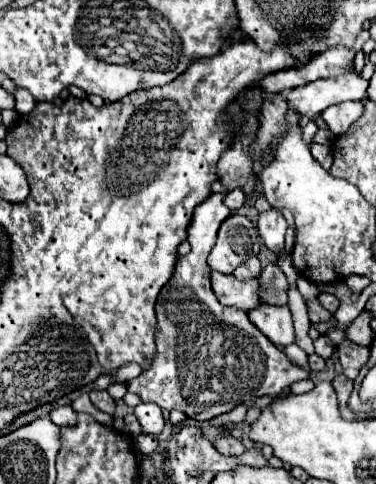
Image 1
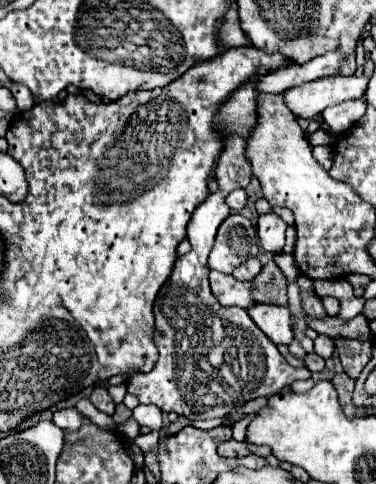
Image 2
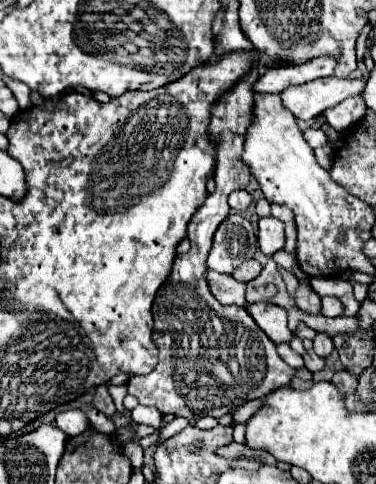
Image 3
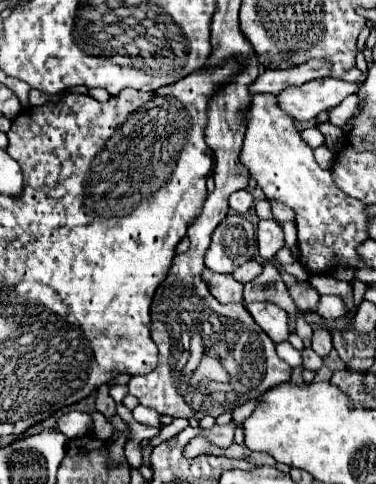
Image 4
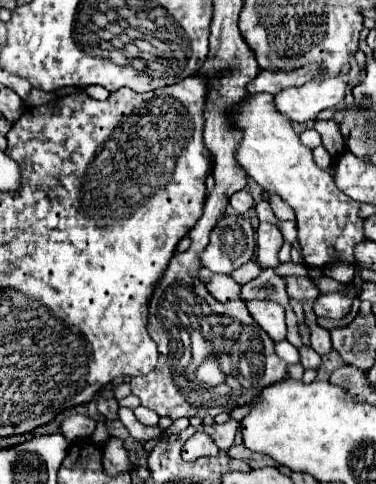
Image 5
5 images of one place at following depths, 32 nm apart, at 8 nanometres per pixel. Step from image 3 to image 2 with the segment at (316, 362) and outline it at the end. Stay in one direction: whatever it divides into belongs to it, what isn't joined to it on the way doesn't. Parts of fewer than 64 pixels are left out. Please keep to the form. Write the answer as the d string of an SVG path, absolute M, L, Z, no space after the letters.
M314 352L306 354L304 364L306 364L306 368L308 368L310 372L320 372L320 370L324 370L324 358L320 358L320 356L314 354Z

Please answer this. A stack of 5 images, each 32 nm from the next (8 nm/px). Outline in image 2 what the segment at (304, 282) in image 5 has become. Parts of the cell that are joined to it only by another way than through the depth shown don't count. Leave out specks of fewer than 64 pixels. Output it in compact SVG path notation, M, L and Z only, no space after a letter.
M300 292L300 302L302 302L302 308L304 308L304 312L308 316L312 316L312 318L324 318L326 316L326 312L322 308L322 302L320 302L320 298L316 294Z

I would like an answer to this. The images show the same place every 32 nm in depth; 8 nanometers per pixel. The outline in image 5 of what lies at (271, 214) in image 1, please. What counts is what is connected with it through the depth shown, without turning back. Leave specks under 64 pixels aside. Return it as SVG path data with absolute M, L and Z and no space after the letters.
M260 222L258 230L256 230L256 244L258 244L258 252L256 252L256 264L266 270L266 268L276 268L280 264L278 260L278 250L282 246L284 238L278 226L268 224L268 222Z

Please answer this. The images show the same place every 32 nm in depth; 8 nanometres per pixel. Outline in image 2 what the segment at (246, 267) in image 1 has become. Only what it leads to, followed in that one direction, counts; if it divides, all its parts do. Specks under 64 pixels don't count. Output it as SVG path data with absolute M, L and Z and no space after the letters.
M250 258L250 260L246 260L244 264L240 264L240 266L232 272L232 276L234 276L236 280L250 282L250 280L254 280L254 278L260 274L260 270L262 270L262 264L258 262L258 258Z

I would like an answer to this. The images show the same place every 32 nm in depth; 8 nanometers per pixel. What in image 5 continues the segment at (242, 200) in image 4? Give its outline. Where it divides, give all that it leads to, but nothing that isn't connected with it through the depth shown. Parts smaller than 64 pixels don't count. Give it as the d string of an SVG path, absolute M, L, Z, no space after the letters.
M240 190L240 192L236 192L236 194L230 198L230 204L232 204L232 208L234 208L238 214L244 214L244 212L248 212L248 210L252 208L254 200L252 200L252 196L250 196L246 190Z

